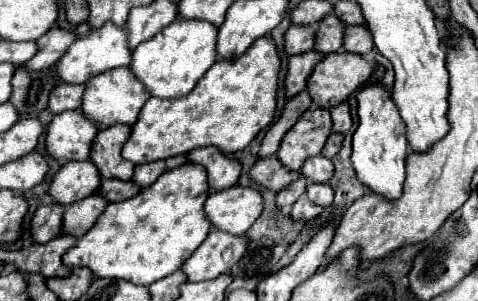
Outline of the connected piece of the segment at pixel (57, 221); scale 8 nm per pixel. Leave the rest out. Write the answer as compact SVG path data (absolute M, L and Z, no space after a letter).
M49 203L35 211L31 219L31 239L33 243L47 243L59 235L63 223L63 207Z

